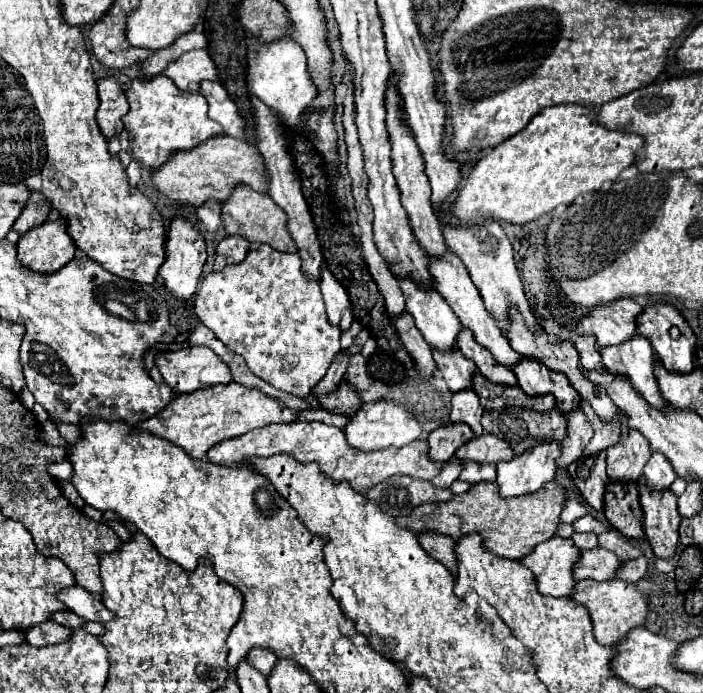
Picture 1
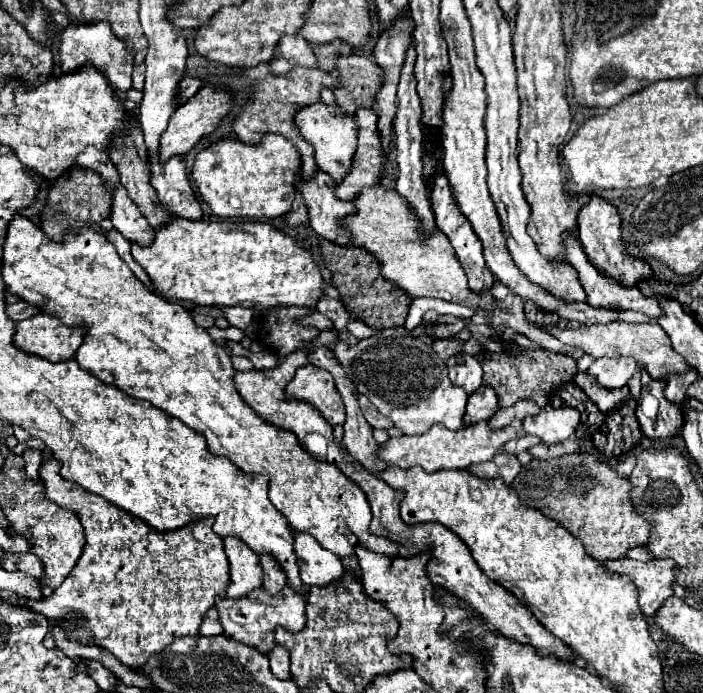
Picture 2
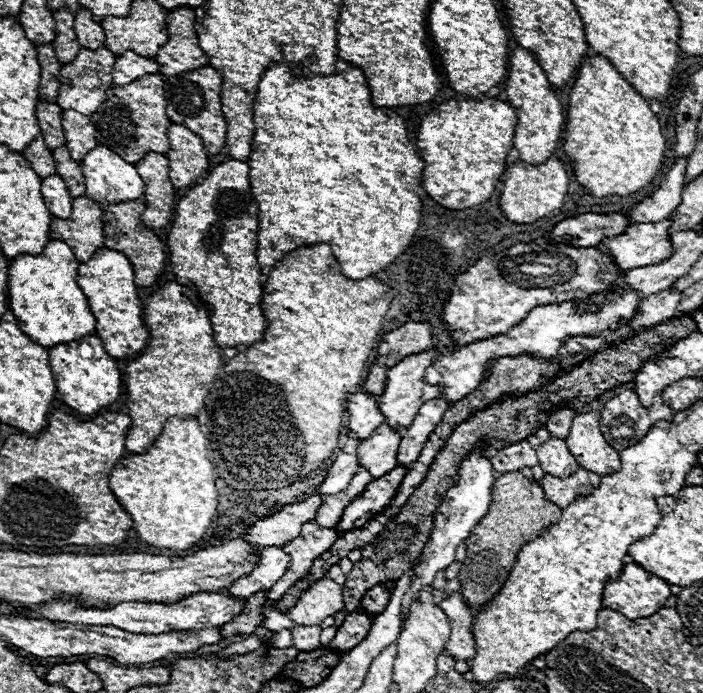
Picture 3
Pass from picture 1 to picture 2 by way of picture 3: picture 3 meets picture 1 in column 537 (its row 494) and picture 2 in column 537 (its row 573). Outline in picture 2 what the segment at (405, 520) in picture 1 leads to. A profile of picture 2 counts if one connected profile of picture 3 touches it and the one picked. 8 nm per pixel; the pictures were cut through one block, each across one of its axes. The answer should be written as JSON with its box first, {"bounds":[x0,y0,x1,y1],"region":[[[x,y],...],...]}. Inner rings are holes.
{"bounds":[510,452,648,560],"region":[[[576,452],[562,458],[530,462],[522,468],[510,488],[518,494],[522,504],[540,510],[544,516],[562,524],[584,544],[586,554],[594,560],[616,560],[622,558],[628,548],[644,546],[648,542],[648,522],[632,508],[630,482],[620,478],[614,466],[600,456]]]}

